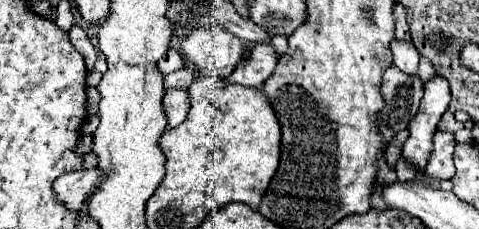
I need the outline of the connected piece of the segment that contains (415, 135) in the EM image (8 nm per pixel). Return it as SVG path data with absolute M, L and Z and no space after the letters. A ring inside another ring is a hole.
M435 76L425 82L425 96L417 116L409 122L409 138L403 144L403 158L415 168L415 172L423 172L429 162L429 154L433 152L433 134L449 106L449 100L451 94L445 78Z

